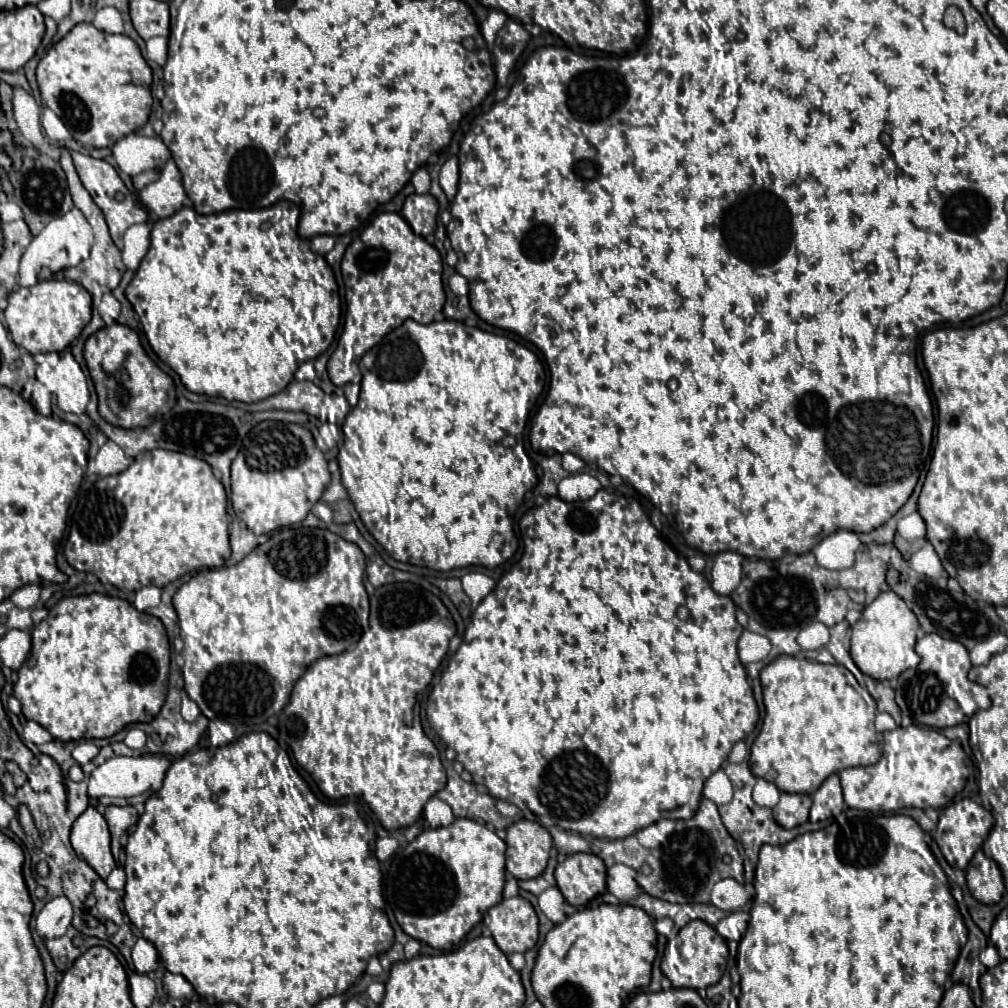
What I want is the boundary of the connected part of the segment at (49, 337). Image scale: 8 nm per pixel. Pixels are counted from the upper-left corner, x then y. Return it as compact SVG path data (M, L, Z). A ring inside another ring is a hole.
M42 280L30 288L18 288L8 296L8 308L4 310L6 324L12 340L26 348L30 354L60 352L64 350L92 316L92 294L68 280Z

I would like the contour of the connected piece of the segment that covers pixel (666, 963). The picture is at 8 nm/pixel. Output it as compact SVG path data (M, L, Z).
M692 920L678 932L675 938L668 941L660 968L674 988L700 990L716 984L724 974L726 964L728 964L726 940L706 922Z

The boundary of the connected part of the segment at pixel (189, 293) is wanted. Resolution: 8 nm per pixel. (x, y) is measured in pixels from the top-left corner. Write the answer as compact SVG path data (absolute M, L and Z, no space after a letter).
M280 201L276 204L262 208L262 210L226 210L218 214L202 216L194 212L194 208L182 208L170 218L162 218L152 226L152 242L150 250L146 252L144 260L140 262L132 282L126 288L126 298L132 304L134 312L142 316L142 328L152 350L158 354L162 362L166 362L182 380L182 384L196 394L206 396L222 396L226 400L238 402L260 402L268 396L282 392L298 366L310 358L322 354L334 340L336 328L340 324L340 294L338 284L334 280L334 272L328 262L310 250L310 244L298 238L297 227L300 220L300 208L289 201Z

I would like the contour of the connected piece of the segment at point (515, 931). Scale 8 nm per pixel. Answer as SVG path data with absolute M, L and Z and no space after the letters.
M522 896L492 906L482 922L504 954L526 952L538 942L538 916L532 904Z

